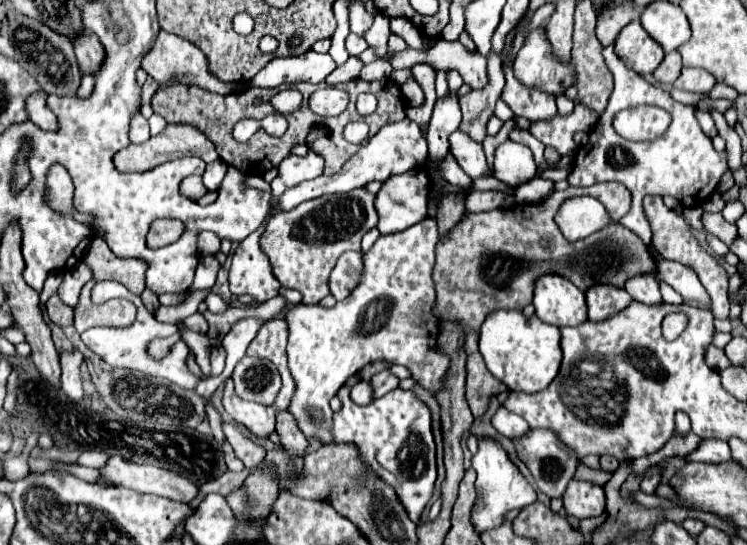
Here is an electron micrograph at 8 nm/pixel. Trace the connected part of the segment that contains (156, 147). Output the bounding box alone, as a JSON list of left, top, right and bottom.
[114,125,218,171]

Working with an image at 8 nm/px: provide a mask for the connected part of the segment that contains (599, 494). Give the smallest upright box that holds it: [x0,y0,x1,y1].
[562,479,606,519]

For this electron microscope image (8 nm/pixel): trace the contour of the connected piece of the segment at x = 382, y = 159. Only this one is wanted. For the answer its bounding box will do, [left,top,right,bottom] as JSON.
[278,119,428,211]

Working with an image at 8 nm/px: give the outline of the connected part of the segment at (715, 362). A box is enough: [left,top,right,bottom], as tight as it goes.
[704,345,730,371]

